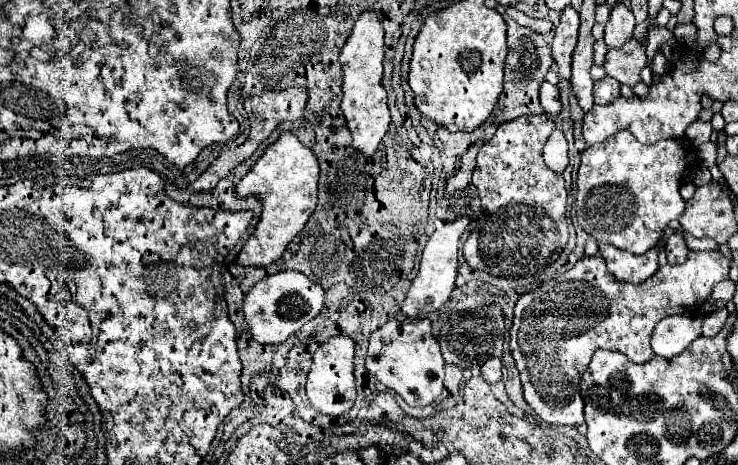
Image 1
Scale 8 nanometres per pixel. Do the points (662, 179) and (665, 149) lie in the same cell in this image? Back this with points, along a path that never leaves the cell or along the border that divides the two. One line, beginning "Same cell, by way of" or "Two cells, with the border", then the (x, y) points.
Same cell, by way of (669, 164)

